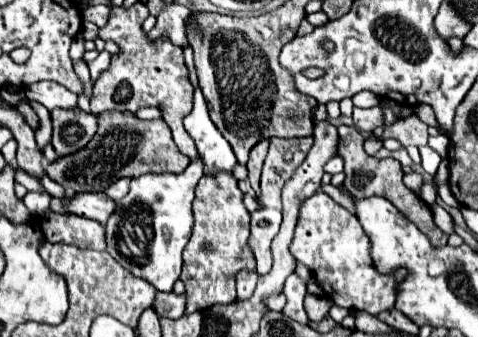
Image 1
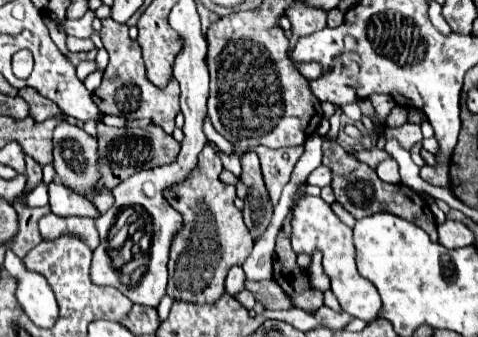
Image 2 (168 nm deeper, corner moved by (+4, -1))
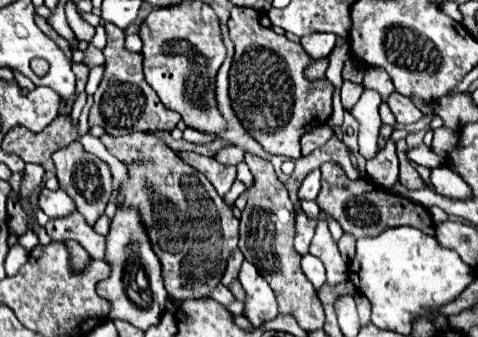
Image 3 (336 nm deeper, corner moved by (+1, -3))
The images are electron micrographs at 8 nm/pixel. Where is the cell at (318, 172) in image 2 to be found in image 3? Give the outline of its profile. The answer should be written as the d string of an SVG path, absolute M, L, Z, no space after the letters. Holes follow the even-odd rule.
M315 169L305 177L305 181L299 189L299 197L301 199L317 199L319 191L321 191L321 171Z

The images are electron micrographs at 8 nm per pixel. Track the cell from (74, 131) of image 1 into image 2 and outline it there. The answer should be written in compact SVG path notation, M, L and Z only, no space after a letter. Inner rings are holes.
M62 121L54 129L54 163L52 165L56 169L56 175L60 177L60 181L66 187L92 199L92 193L96 191L96 181L100 179L100 171L96 169L96 165L98 165L98 143L94 137L90 137L84 129L70 125L68 121L66 123Z

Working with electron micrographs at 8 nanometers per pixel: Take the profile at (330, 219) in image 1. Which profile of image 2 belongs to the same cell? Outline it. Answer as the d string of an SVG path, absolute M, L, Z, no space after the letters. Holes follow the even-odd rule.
M300 197L294 203L292 209L292 233L290 233L290 241L292 241L292 249L294 253L306 253L312 255L314 249L320 249L324 255L324 271L332 281L332 293L336 295L340 309L344 313L350 313L352 317L364 319L364 321L374 321L382 303L378 297L378 291L372 287L370 281L366 281L358 269L356 269L356 261L354 261L354 243L352 243L352 229L346 227L330 209L328 203L324 203L320 197Z

